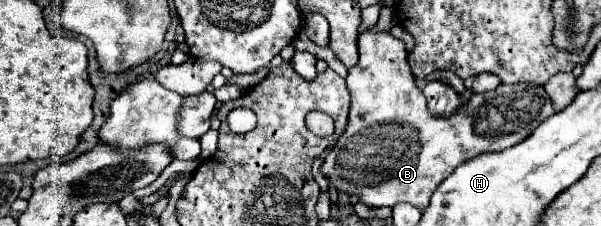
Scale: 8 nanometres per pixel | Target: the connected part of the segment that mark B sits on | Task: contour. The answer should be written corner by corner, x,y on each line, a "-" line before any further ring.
363,31
359,35
359,63
349,69
347,89
351,95
351,111
349,125
345,133
339,137
335,147
323,159
321,175
329,179
331,185
337,187
339,193
357,195
361,203
367,207
393,207
397,203
409,203
417,209
425,209
429,205
431,193
437,189
441,181
445,181
455,167
461,163
487,153
487,151
503,151
521,143
525,137
533,133
537,125
541,125
547,117
551,117
553,105
539,85
499,85
489,93
473,93
471,99
455,113
455,117
433,117
427,111
427,103
422,90
415,83
415,77
407,63
405,43
401,39
391,37
389,33
373,33

